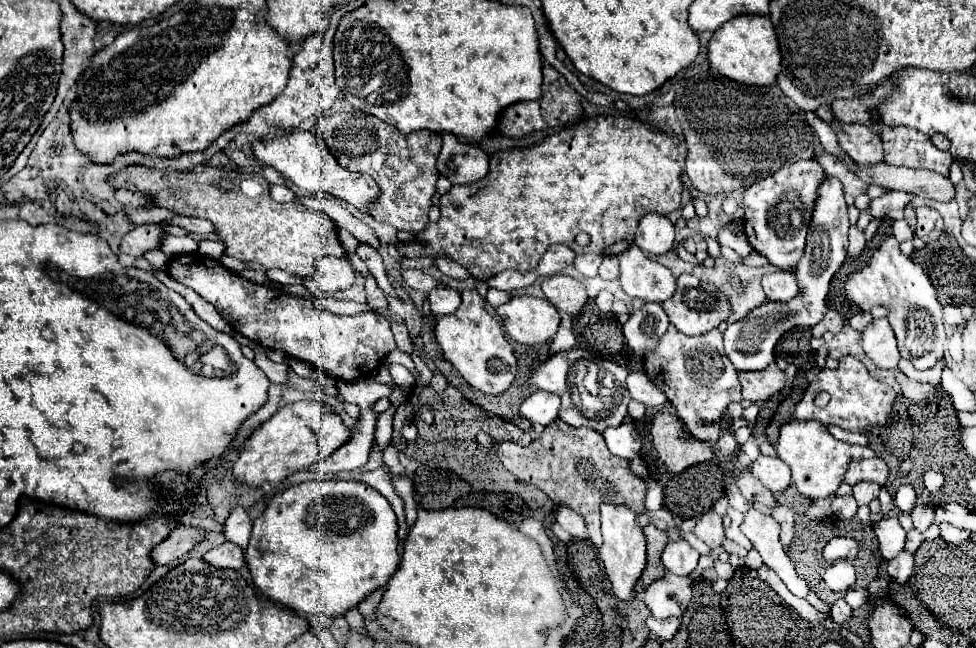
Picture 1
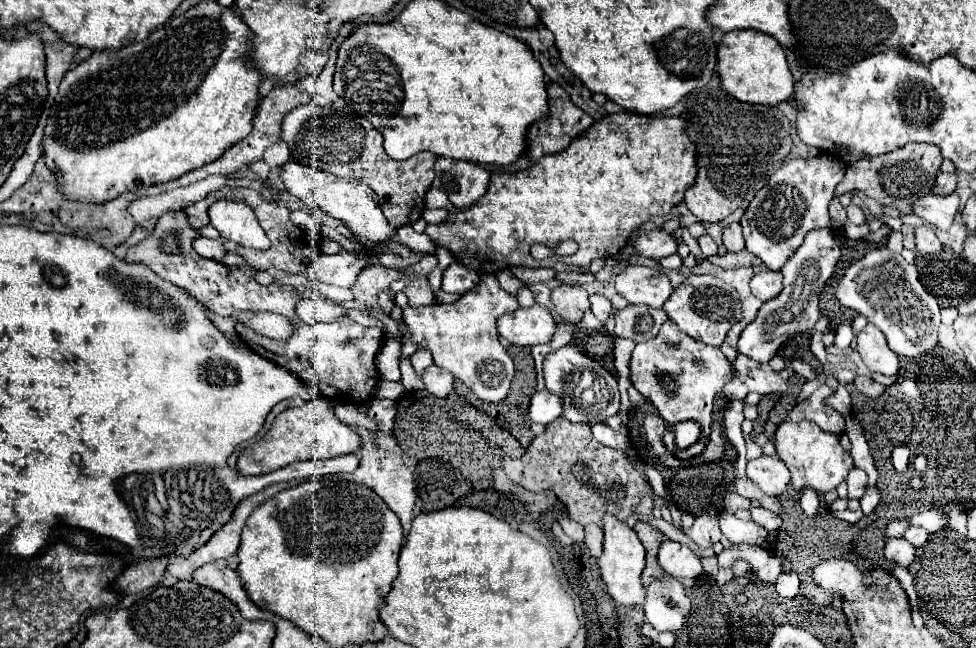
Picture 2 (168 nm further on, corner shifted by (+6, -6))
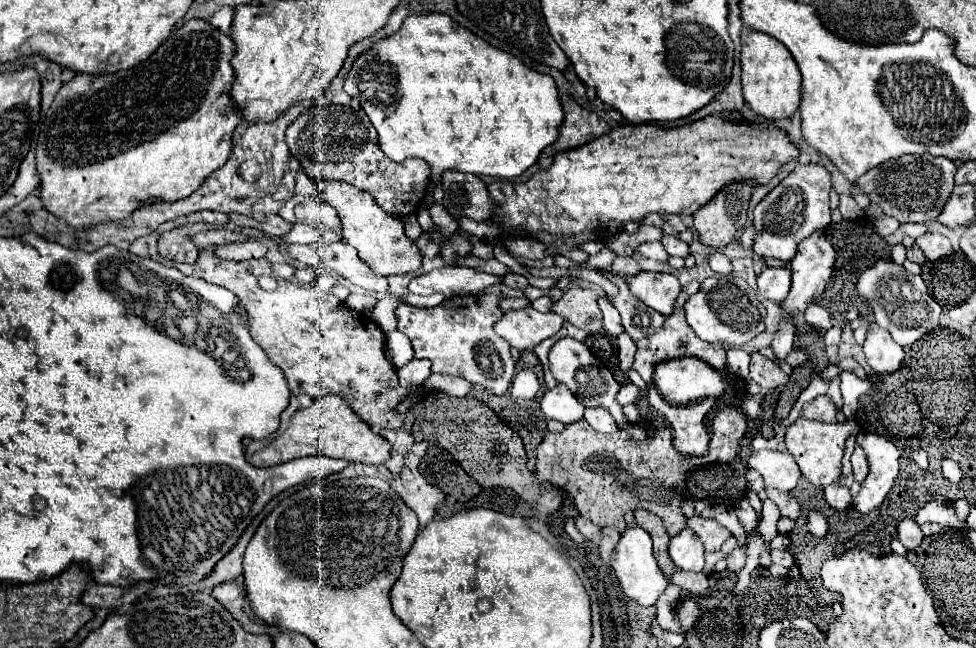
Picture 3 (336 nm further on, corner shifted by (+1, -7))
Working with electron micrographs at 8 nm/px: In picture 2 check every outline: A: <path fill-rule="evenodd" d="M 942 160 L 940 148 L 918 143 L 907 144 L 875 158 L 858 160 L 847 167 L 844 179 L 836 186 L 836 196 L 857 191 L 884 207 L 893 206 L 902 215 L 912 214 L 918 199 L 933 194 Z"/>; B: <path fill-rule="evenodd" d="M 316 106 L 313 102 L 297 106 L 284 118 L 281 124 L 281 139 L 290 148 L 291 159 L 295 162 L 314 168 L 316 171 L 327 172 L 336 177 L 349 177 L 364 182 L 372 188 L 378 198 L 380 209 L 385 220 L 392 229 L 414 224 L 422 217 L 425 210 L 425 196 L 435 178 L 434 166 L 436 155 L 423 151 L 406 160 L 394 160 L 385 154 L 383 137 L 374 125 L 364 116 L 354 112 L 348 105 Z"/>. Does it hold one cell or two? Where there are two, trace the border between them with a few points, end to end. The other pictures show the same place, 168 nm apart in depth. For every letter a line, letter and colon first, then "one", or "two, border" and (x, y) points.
A: one
B: one

